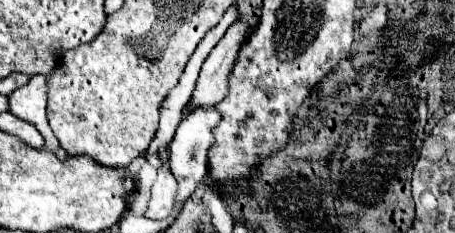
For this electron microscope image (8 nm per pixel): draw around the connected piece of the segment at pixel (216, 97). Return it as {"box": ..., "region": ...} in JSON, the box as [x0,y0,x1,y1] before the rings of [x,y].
{"box":[191,21,247,107],"region":[[[235,21],[205,59],[197,79],[197,87],[191,95],[191,105],[213,107],[223,99],[223,95],[227,93],[227,77],[245,41],[247,27],[241,21]]]}

